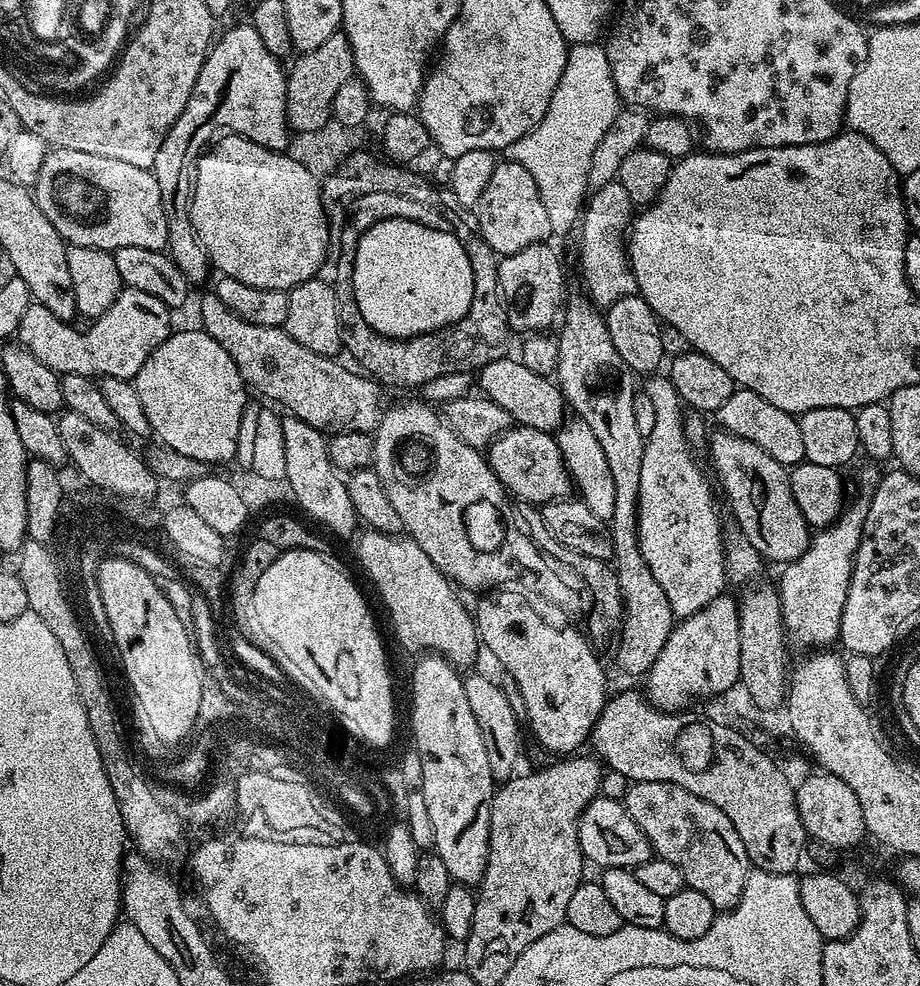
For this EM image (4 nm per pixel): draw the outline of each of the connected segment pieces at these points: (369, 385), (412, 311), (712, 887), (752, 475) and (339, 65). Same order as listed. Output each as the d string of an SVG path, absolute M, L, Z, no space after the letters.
M208 294L201 298L200 320L204 323L201 324L203 331L208 332L210 338L214 338L214 342L218 342L218 346L222 346L222 350L226 350L226 354L230 354L230 358L234 358L234 366L238 366L245 385L252 390L257 388L266 399L273 400L273 402L268 401L273 405L281 404L281 406L276 406L283 409L285 413L297 416L302 422L320 429L325 434L338 432L372 434L380 425L382 415L380 391L382 388L368 375L343 368L338 362L339 359L331 356L319 356L314 354L314 350L306 350L306 346L302 346L302 342L294 342L294 338L290 338L290 334L283 328L254 326L254 322L246 322L246 318L238 318L238 314L234 314L234 310L230 310L230 306L226 306L222 302L222 298L218 298L214 294Z
M390 218L378 222L374 226L367 228L361 234L361 240L358 242L357 257L354 258L354 298L358 302L358 310L361 311L362 317L374 328L380 335L388 337L405 338L409 336L421 336L427 332L434 332L439 329L450 326L458 322L470 310L470 302L474 298L474 274L470 270L470 258L466 258L466 250L462 242L456 237L455 231L434 230L430 226L422 226L418 222L410 222L406 218Z
M673 782L629 783L622 803L630 818L638 822L638 830L650 842L653 853L682 870L687 887L710 898L717 913L738 907L746 878L754 867L733 823L722 810Z
M723 430L711 433L711 444L712 464L720 475L724 496L732 507L735 527L750 538L750 546L754 546L765 561L773 560L777 566L802 558L808 549L810 529L802 510L798 510L798 502L794 502L789 469L766 454L762 446L754 446L754 442L746 442L746 438L738 438Z
M339 31L335 32L330 38L326 38L326 42L322 42L322 46L318 46L318 50L301 52L295 58L297 60L293 62L292 69L289 67L286 72L288 78L288 85L286 86L286 118L288 119L289 129L293 133L305 132L306 130L322 130L332 120L334 94L338 94L338 89L346 86L346 82L353 79L356 71L352 47L347 38L344 37L343 31Z

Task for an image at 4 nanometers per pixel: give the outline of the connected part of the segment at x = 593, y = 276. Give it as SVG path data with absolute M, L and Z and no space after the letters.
M613 182L588 196L584 221L580 224L580 268L584 271L583 291L589 297L608 296L612 300L634 296L638 282L628 263L626 244L622 237L634 219L634 205L626 186Z

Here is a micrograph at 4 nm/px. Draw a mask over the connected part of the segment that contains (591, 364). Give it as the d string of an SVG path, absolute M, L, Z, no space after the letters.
M569 295L562 312L564 329L558 332L560 349L554 376L560 385L560 393L571 411L573 408L576 411L573 413L583 420L586 426L590 426L590 430L594 430L594 438L598 438L598 446L602 446L602 452L606 454L606 462L610 465L610 475L614 478L614 514L606 522L606 532L608 528L609 534L612 535L610 560L616 570L624 603L624 619L621 620L618 629L620 645L616 648L616 664L622 671L629 672L632 676L643 677L654 666L658 654L662 654L662 646L666 646L674 627L674 617L666 593L662 591L662 586L658 586L654 574L650 574L650 566L646 566L646 558L642 558L638 538L638 481L642 475L642 454L646 439L638 430L636 421L638 380L628 369L626 362L622 362L618 350L614 350L614 342L610 342L610 330L604 321L605 313L601 309L599 312L592 305L595 303L587 295L579 295Z

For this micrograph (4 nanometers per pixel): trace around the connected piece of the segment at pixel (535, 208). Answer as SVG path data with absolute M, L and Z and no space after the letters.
M507 158L494 166L494 174L490 174L490 182L486 190L482 190L482 198L478 198L474 215L480 235L500 258L526 250L526 246L543 244L553 235L550 217L546 214L546 206L538 194L533 176L518 166L518 162Z

